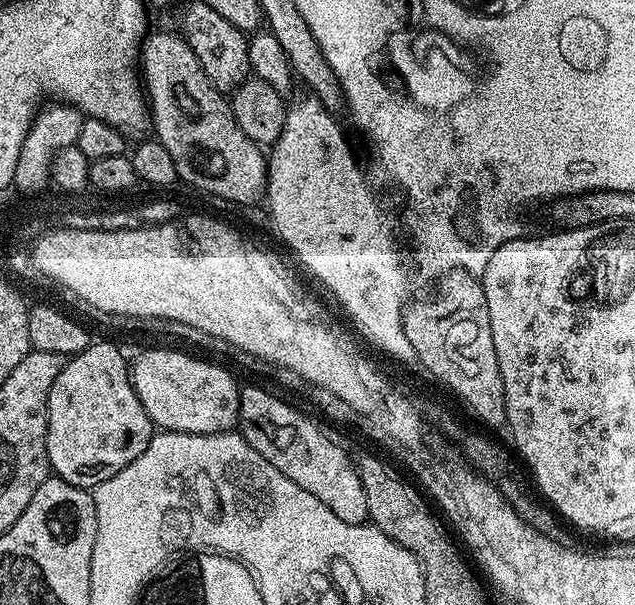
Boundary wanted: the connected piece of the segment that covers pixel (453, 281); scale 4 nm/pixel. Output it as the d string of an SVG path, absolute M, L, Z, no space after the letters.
M449 271L438 280L439 288L432 299L408 302L401 314L403 332L409 337L411 354L435 379L440 379L487 427L502 428L507 422L505 389L501 369L497 365L497 349L493 349L493 329L489 329L489 305L485 301L482 282L470 271Z

